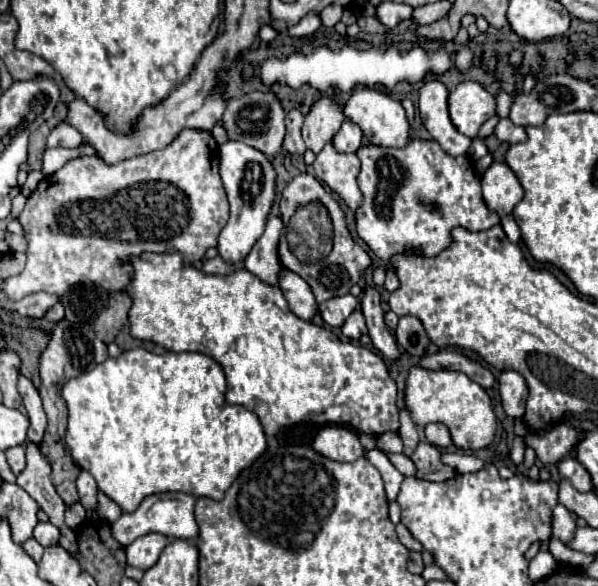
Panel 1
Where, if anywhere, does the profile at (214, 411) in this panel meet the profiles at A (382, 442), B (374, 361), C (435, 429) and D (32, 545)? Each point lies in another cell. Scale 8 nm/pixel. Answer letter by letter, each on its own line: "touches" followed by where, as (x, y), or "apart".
A: apart
B: touches (226, 386)
C: apart
D: apart

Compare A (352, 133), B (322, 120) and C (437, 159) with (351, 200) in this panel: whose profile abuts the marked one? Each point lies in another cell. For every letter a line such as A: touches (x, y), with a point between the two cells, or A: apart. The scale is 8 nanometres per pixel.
A: touches (340, 150)
B: touches (323, 146)
C: touches (357, 181)

